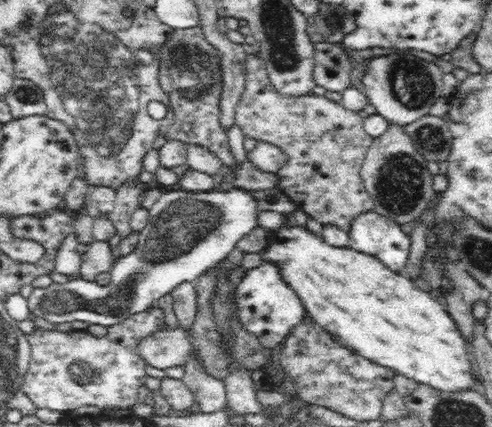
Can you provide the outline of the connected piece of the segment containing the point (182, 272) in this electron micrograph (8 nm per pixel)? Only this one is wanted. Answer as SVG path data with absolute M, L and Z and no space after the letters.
M175 189L163 193L161 198L151 206L148 224L139 232L139 242L135 252L121 257L110 271L110 283L105 287L91 284L85 279L70 279L64 283L51 283L47 287L35 287L26 298L31 318L39 317L56 325L73 320L87 321L89 324L100 324L104 327L112 324L120 324L125 318L137 312L151 307L155 300L165 296L184 282L195 282L199 277L217 266L230 253L235 244L250 234L257 226L257 214L259 208L255 204L255 198L243 190L231 190L231 192L219 192L212 190L193 194L192 191Z

